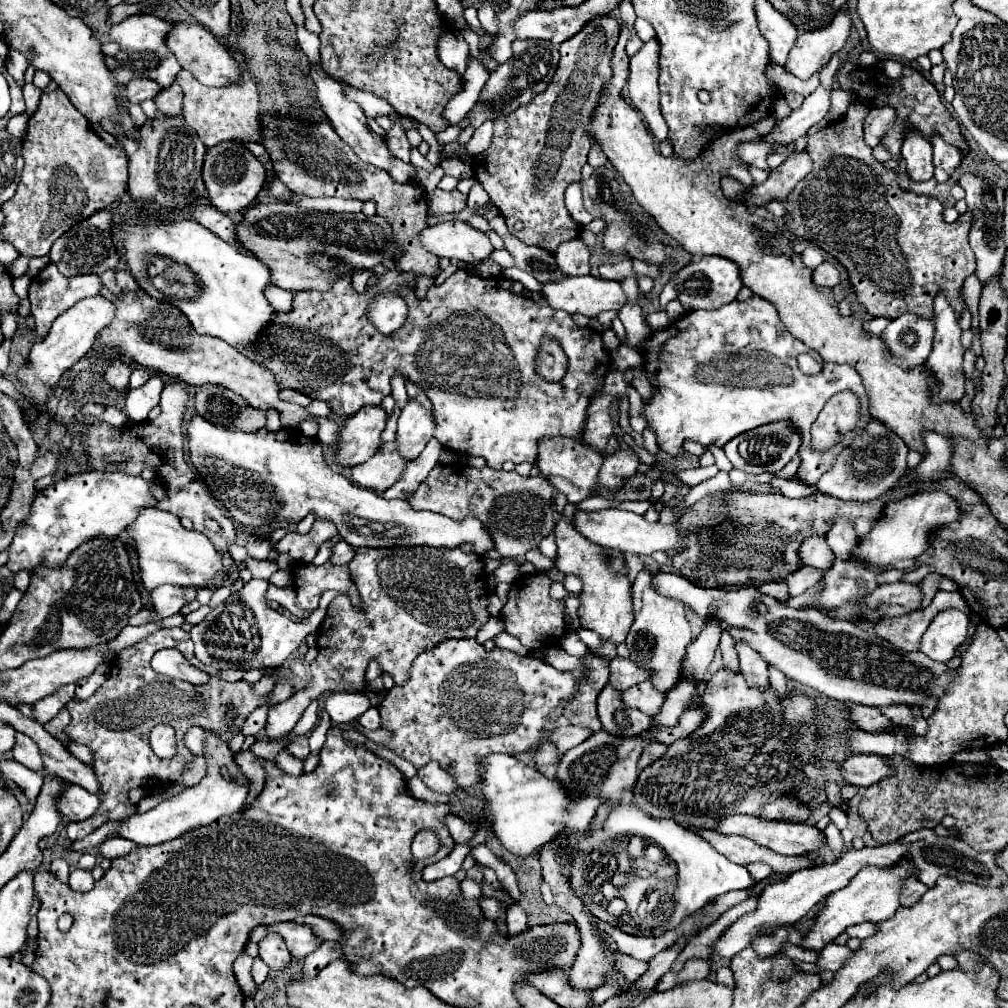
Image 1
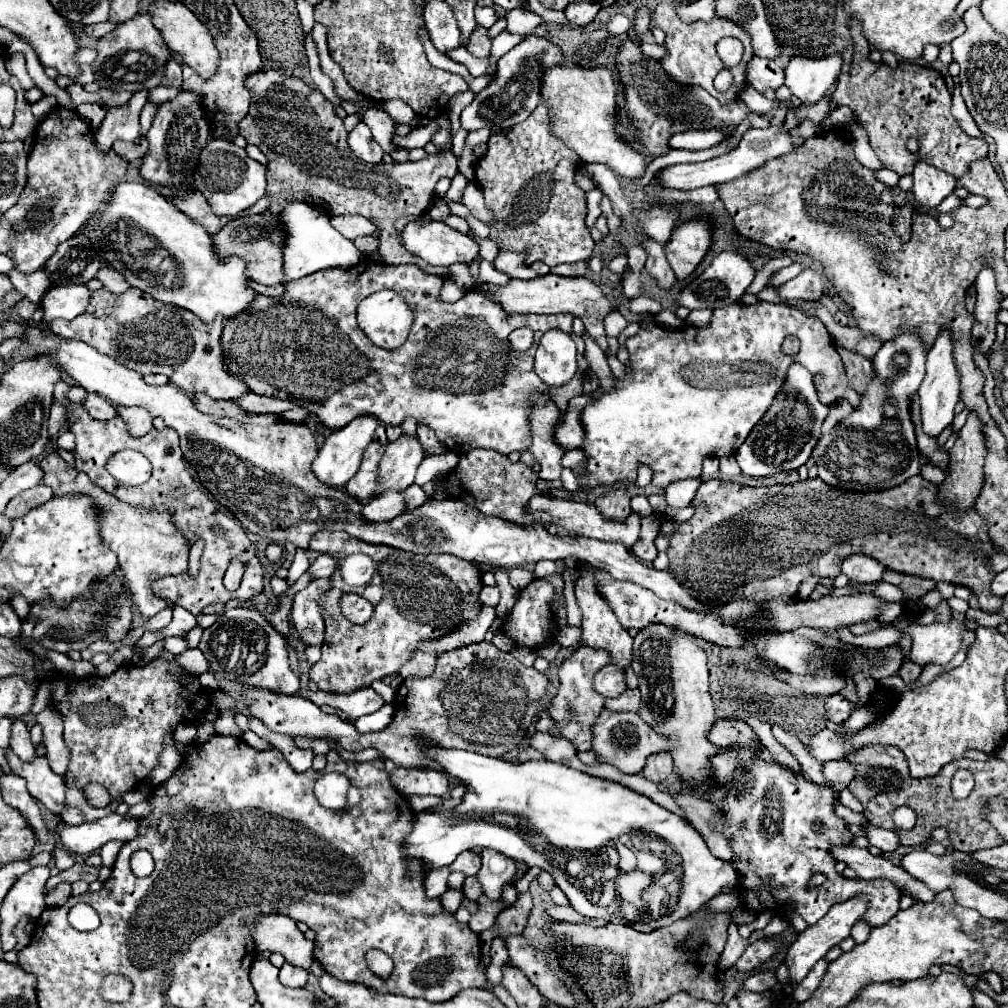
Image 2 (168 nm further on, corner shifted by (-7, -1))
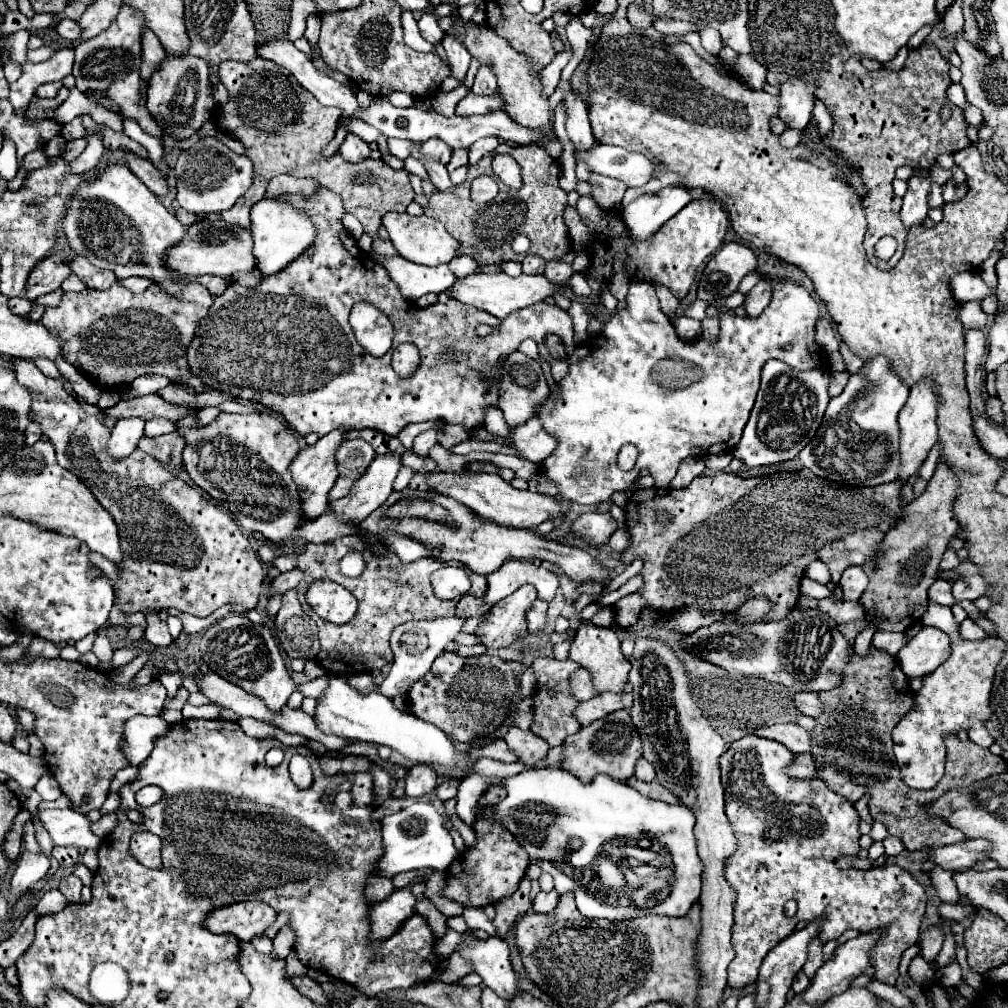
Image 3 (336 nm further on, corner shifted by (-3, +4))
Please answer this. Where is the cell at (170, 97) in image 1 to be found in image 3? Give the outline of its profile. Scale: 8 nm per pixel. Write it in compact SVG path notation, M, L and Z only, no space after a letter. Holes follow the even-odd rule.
M146 28L144 34L142 34L142 66L140 66L140 78L144 82L148 82L150 76L154 74L154 70L158 70L164 60L166 60L166 52L162 50L162 44Z

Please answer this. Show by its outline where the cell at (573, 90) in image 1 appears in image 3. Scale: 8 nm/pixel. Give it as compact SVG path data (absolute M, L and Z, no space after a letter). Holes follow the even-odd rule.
M500 144L496 152L486 154L478 164L470 166L468 180L464 184L456 186L452 192L436 192L428 196L430 204L424 206L424 214L440 220L446 226L446 230L460 242L458 254L472 256L480 266L500 264L504 260L522 262L526 254L516 254L510 248L516 234L526 234L530 238L532 242L530 254L536 254L544 260L560 260L572 252L572 238L564 222L564 210L568 206L568 192L560 188L558 174L560 174L560 164L554 158L550 158L542 148L538 146L522 148L522 146ZM498 152L506 152L518 162L522 170L522 188L512 190L498 176L494 176L492 158ZM480 174L492 176L496 184L500 186L498 196L486 204L470 202L470 182L478 178Z

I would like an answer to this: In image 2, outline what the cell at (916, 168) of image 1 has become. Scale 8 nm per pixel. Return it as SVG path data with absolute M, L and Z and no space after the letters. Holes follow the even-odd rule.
M924 161L916 163L912 177L914 177L912 193L914 193L918 209L938 207L942 203L942 199L954 191L956 181L958 181L954 175L940 171Z

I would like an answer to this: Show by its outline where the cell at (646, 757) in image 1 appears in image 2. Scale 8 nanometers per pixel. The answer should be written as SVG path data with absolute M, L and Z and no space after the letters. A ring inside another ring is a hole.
M662 751L658 755L650 755L650 759L646 761L646 767L642 769L642 777L660 785L670 779L672 767L674 767L674 761L670 759L670 755L666 755L666 751Z

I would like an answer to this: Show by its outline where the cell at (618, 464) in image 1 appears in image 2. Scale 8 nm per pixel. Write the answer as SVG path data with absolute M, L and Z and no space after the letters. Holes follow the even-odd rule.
M616 489L606 497L596 499L596 507L598 511L606 517L606 519L614 519L618 523L622 523L622 519L626 519L630 515L630 497L626 493L626 489Z

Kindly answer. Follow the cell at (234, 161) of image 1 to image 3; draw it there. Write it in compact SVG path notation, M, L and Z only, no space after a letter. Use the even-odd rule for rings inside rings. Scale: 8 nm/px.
M204 138L178 156L174 176L178 188L178 204L194 214L210 214L232 208L236 200L248 192L248 186L254 180L254 166L250 158L232 152L218 138Z

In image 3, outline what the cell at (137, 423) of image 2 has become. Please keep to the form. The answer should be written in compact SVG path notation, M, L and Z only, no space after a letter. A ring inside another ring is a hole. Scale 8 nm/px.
M122 418L112 428L112 436L108 440L108 452L112 458L120 460L128 456L136 446L138 440L144 436L144 420L142 418Z

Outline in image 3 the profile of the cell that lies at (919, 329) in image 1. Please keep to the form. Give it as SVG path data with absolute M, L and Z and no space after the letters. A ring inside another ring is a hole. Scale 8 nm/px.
M882 354L868 360L860 372L852 374L844 392L828 402L824 422L816 436L798 454L804 468L816 476L848 486L878 486L900 474L900 426L898 414L906 404L910 388L900 382L892 360ZM856 422L856 426L854 426Z

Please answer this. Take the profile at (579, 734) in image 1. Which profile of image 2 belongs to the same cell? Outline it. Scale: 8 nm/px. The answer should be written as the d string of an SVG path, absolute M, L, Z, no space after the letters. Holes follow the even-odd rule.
M534 733L530 737L530 747L534 747L536 751L540 751L544 755L544 759L548 761L556 761L568 767L574 767L578 771L584 771L584 767L598 767L598 765L586 765L576 757L576 749L574 745L566 743L564 739L552 737L548 733Z

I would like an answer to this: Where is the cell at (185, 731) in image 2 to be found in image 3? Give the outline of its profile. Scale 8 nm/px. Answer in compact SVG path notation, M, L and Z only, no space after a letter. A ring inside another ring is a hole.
M134 716L126 722L126 734L124 734L124 750L130 758L130 764L142 764L152 748L154 740L160 736L166 736L170 732L170 726L164 718L148 718L148 716Z

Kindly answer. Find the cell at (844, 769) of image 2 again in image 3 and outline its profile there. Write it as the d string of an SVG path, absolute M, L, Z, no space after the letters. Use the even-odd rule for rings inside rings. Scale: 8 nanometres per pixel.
M798 754L794 758L794 764L788 768L788 774L796 778L816 778L816 770L816 762L810 754Z

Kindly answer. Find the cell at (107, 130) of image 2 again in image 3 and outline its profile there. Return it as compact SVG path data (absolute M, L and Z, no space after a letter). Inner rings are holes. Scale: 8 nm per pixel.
M86 132L84 140L88 142L88 146L86 146L86 150L76 160L72 160L72 164L70 164L72 172L84 172L84 170L90 170L90 168L98 166L100 158L106 152L100 132Z

